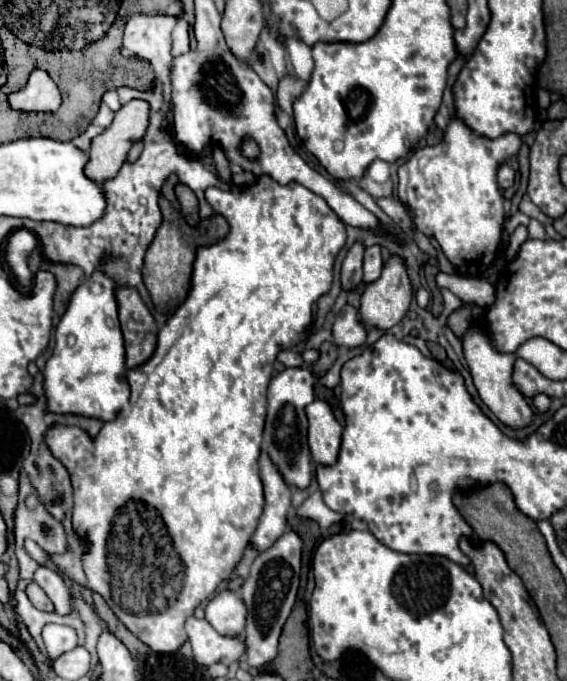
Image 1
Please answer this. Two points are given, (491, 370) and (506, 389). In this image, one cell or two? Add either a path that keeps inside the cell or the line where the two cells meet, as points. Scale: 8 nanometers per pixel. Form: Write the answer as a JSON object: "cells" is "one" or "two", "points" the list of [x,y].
{"cells":"one","points":[[502,379]]}

